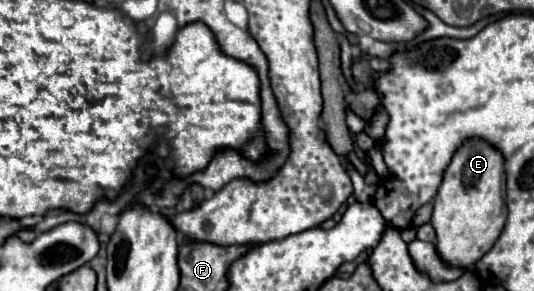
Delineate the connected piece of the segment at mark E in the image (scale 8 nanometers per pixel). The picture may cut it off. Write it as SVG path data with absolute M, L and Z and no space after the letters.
M467 139L445 169L433 207L431 225L437 231L435 245L441 259L449 265L473 267L493 247L507 219L503 155L483 139Z

